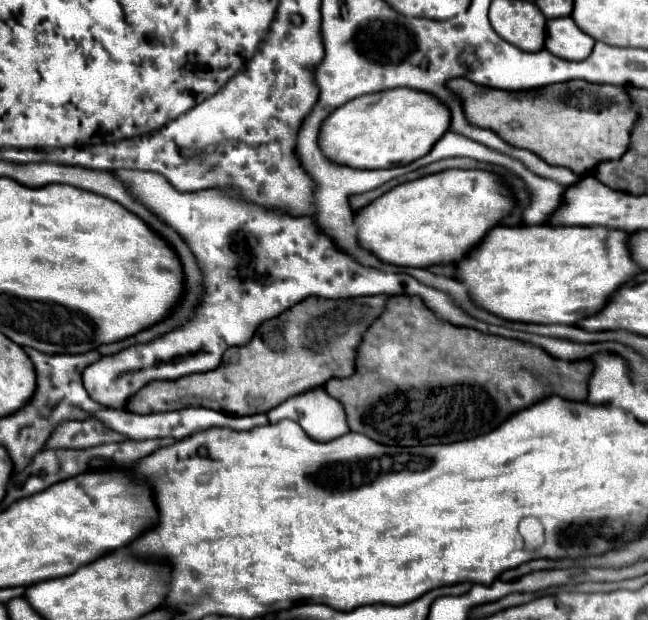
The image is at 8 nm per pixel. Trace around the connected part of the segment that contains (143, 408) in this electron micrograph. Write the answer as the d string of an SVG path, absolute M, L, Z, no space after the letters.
M310 296L278 318L260 324L248 344L228 348L216 370L188 374L170 382L150 382L126 402L126 410L152 414L198 406L234 416L268 412L288 398L298 396L298 392L318 388L330 378L350 376L354 372L354 356L362 340L362 328L366 330L382 314L386 300L388 296L360 296L350 300Z

